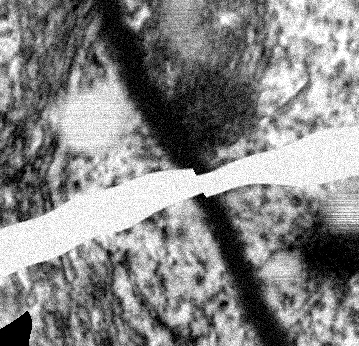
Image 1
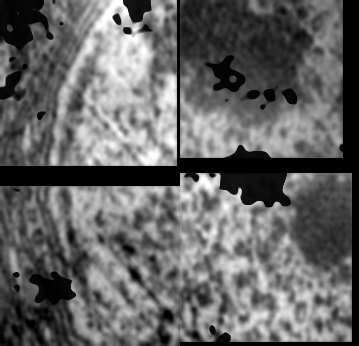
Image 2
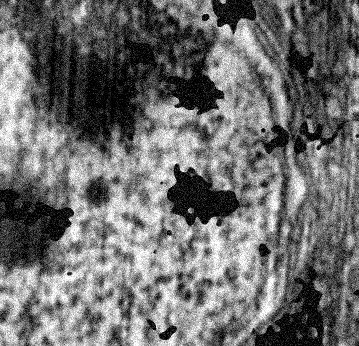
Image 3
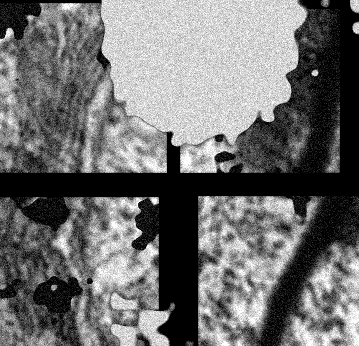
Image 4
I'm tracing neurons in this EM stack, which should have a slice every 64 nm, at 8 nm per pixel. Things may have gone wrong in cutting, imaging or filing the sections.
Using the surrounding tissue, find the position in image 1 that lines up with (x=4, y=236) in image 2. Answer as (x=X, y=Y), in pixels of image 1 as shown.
(x=0, y=209)

